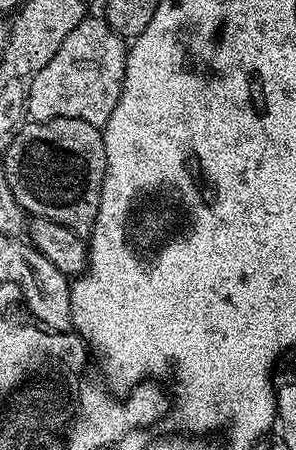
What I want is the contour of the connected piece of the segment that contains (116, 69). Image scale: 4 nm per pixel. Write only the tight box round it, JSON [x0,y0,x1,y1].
[28,18,127,126]

